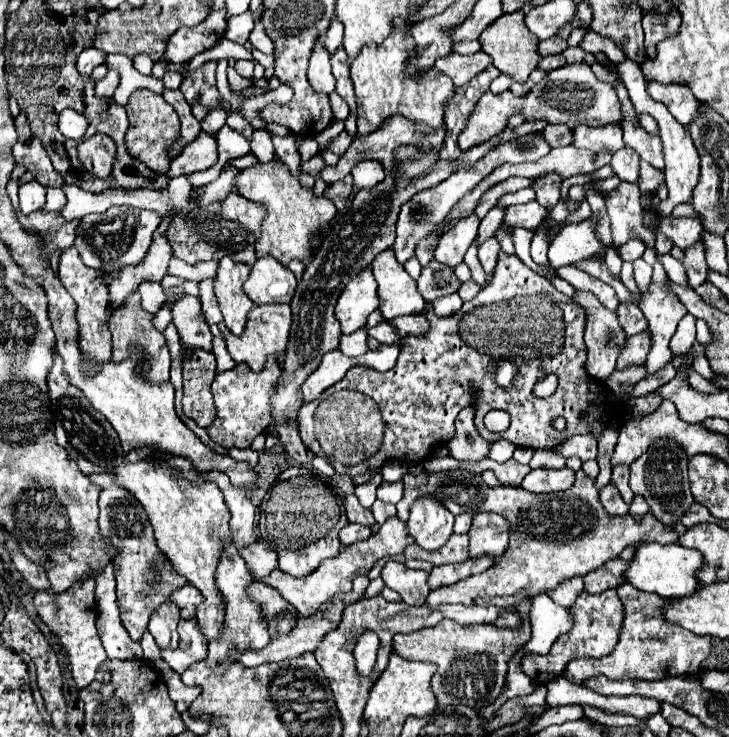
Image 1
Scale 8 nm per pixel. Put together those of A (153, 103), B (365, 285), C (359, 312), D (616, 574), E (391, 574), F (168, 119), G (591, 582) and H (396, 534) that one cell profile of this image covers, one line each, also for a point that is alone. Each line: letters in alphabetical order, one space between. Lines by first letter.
A F
B C
D G
E
H

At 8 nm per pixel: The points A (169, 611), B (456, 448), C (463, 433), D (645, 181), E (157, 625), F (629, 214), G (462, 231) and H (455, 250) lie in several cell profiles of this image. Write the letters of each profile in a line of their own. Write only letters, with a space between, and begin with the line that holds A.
A E
B C
D
F
G H

